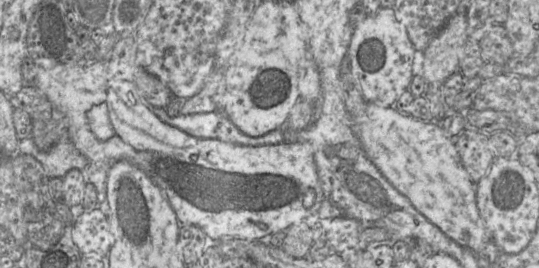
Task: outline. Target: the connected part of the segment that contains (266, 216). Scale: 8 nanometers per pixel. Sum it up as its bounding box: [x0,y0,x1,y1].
[36,55,323,243]

